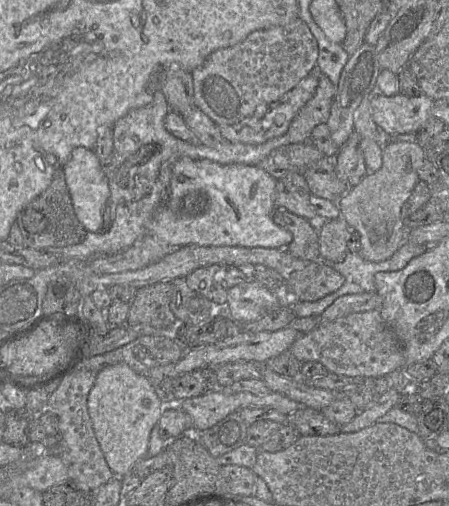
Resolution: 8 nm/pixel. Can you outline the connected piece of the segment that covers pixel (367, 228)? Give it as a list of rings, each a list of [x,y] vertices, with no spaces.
[[[417,141],[385,142],[381,168],[364,176],[337,201],[341,217],[360,235],[359,254],[364,259],[372,262],[387,260],[408,241],[411,229],[404,225],[401,210],[420,181],[417,170],[425,160],[425,150]]]

